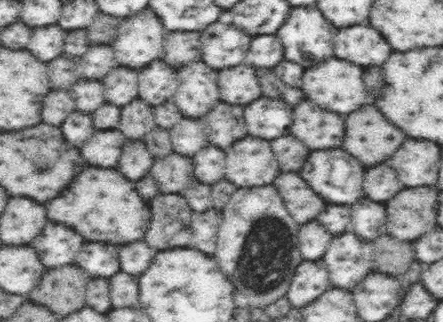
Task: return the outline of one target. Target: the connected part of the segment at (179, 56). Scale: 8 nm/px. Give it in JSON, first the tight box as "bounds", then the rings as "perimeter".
{"bounds":[164,31,202,67],"perimeter":[[[198,31],[188,33],[168,33],[168,41],[164,41],[164,61],[172,67],[180,67],[188,61],[200,57],[202,41]]]}

